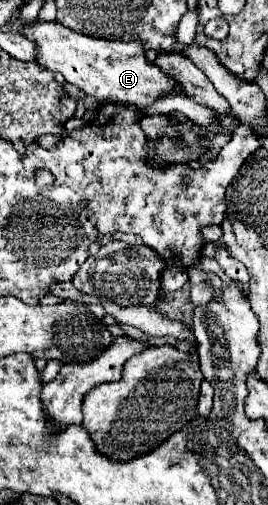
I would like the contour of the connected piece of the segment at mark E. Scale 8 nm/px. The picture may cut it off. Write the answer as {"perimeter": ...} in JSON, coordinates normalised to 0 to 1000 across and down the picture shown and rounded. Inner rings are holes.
{"perimeter":[[[146,40],[123,48],[101,48],[86,55],[86,67],[108,79],[138,83],[146,107],[131,119],[153,131],[168,131],[190,143],[228,143],[257,166],[280,166],[287,174],[302,174],[317,186],[362,194],[369,202],[444,202],[444,206],[504,206],[511,214],[556,214],[608,190],[683,186],[675,166],[646,150],[608,143],[586,127],[541,119],[534,83],[414,83],[414,79],[340,75],[340,71],[295,67],[295,63],[265,63],[220,44],[146,44]]]}

